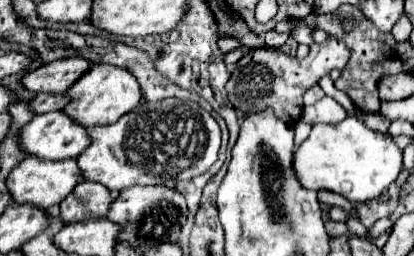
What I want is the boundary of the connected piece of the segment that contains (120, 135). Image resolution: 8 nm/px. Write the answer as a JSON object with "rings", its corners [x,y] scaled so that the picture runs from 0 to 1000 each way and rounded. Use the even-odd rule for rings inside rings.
{"rings":[[[399,383],[384,398],[341,398],[331,422],[292,453],[283,477],[258,492],[225,492],[220,508],[220,570],[191,602],[186,633],[200,664],[205,703],[244,711],[268,750],[292,750],[312,727],[341,719],[341,727],[423,727],[437,703],[461,703],[471,688],[495,680],[514,633],[524,625],[524,594],[534,570],[534,508],[519,461],[490,430],[476,398],[452,383]]]}

